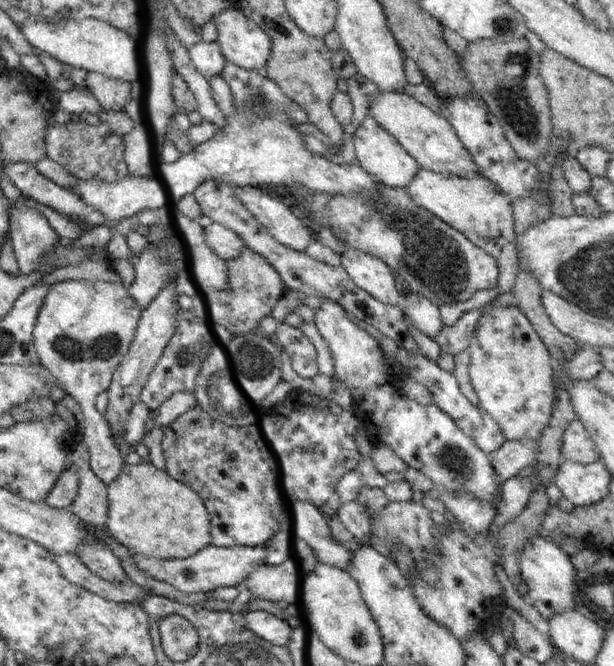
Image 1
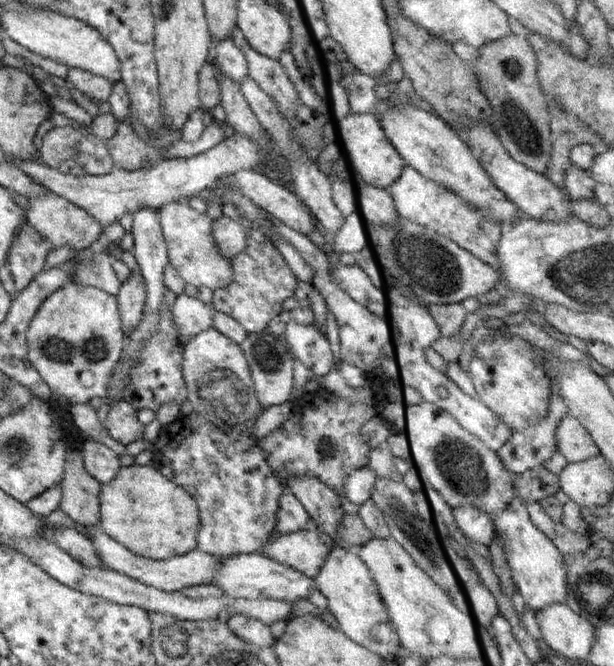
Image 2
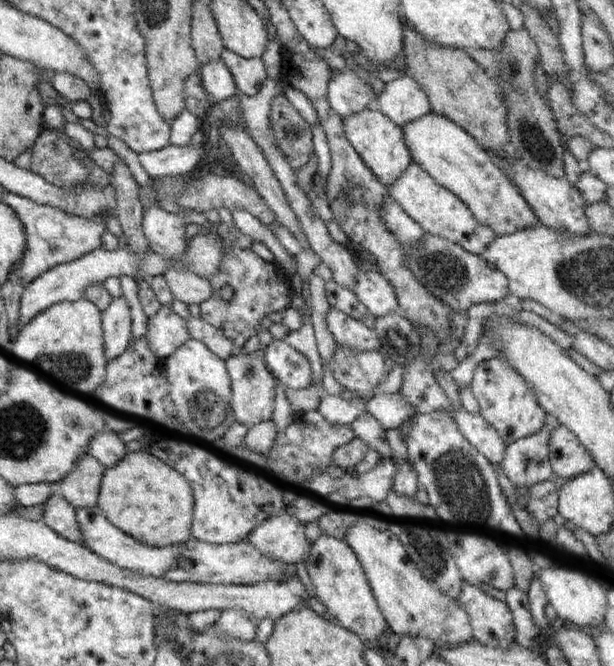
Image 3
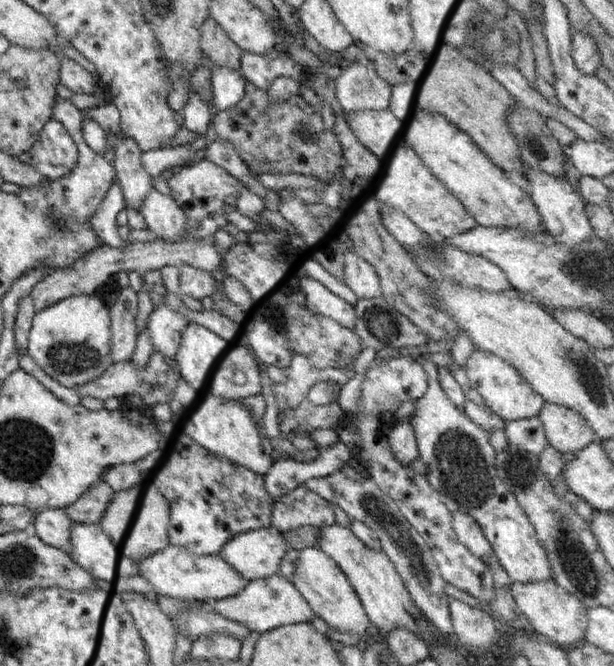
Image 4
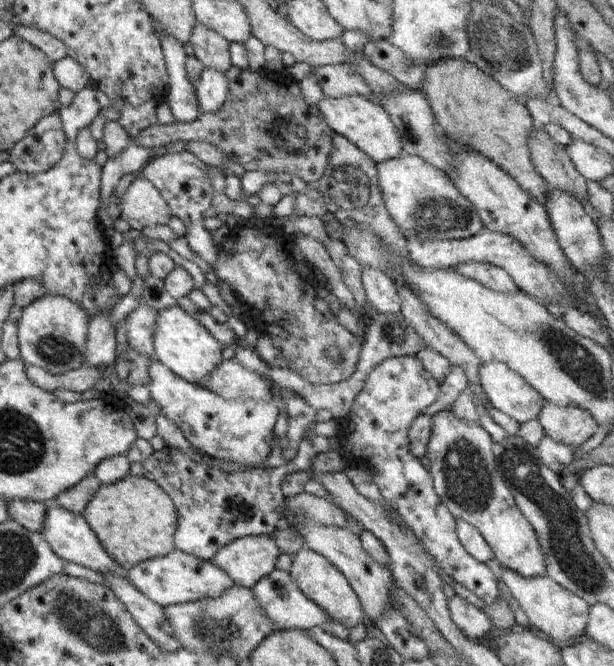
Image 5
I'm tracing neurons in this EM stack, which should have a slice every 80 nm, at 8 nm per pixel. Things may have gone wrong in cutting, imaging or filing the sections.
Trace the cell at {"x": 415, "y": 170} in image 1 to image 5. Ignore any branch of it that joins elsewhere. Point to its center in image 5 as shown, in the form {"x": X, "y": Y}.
{"x": 369, "y": 127}

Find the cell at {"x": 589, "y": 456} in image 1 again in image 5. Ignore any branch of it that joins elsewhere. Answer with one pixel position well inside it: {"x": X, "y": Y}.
{"x": 574, "y": 427}

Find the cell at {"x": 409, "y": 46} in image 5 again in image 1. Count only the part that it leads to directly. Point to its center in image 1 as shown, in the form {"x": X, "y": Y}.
{"x": 465, "y": 4}

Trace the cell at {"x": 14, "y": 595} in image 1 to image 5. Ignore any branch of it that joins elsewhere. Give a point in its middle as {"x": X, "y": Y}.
{"x": 68, "y": 635}

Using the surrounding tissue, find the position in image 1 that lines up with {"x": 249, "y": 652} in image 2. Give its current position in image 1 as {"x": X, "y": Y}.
{"x": 256, "y": 651}

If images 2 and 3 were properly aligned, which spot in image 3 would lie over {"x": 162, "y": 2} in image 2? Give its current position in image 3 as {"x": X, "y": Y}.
{"x": 151, "y": 11}

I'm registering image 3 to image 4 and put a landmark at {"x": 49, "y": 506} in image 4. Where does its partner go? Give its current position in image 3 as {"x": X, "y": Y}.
{"x": 44, "y": 485}

